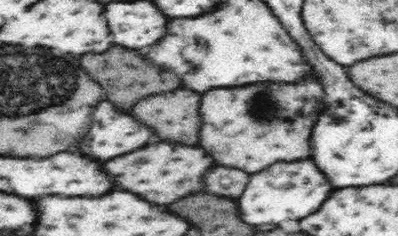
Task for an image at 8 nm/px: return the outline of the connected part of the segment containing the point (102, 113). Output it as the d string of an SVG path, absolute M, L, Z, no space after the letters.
M100 102L94 110L94 124L82 140L80 150L98 160L112 160L150 144L152 132L134 116L124 114L112 102Z

